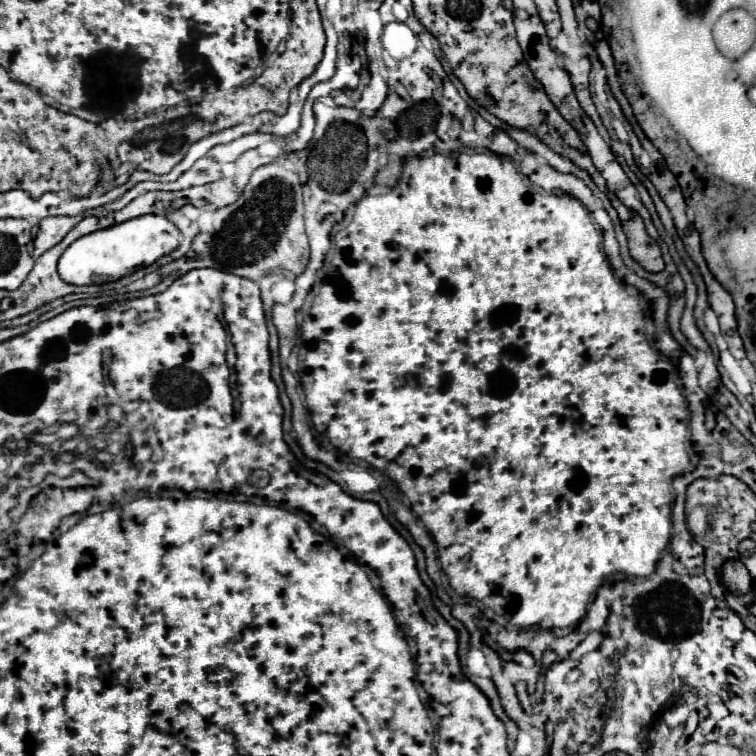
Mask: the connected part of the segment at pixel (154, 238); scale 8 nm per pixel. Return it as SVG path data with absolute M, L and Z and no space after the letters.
M140 215L120 225L112 225L76 239L60 257L58 273L66 283L92 285L108 283L134 273L138 267L152 265L160 257L174 251L180 243L180 231L162 215Z

